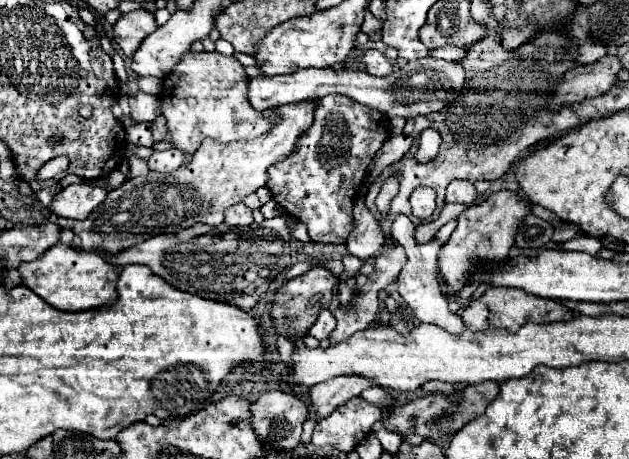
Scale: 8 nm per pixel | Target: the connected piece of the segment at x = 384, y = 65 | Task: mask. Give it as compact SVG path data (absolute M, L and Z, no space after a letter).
M365 51L363 53L363 63L367 67L367 71L371 75L377 75L377 77L387 77L393 73L393 67L391 67L391 61L379 53L379 51Z

